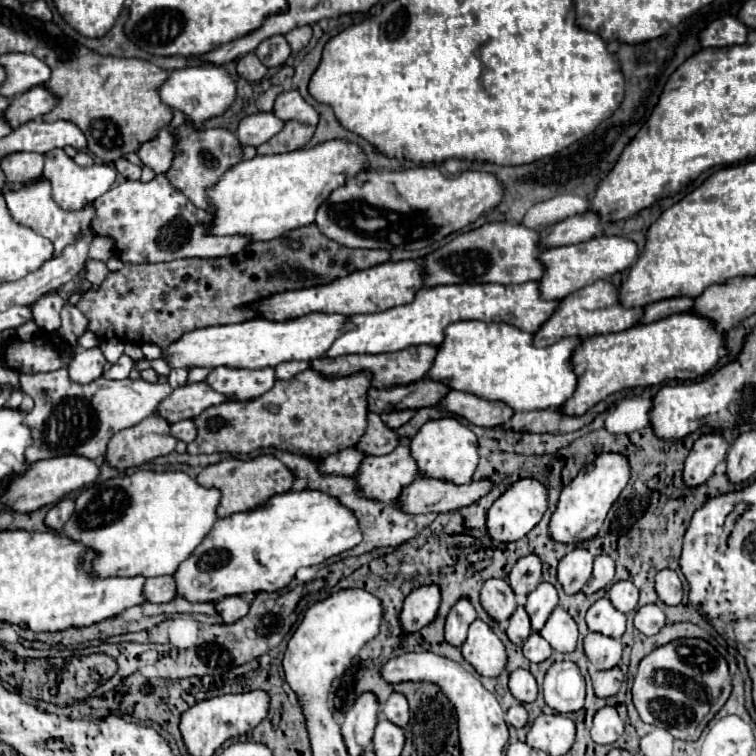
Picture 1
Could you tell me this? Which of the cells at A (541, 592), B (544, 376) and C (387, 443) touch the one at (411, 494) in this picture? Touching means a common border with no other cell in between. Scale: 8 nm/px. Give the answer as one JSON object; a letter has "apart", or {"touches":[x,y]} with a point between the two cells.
{"A":"apart","B":"apart","C":"apart"}

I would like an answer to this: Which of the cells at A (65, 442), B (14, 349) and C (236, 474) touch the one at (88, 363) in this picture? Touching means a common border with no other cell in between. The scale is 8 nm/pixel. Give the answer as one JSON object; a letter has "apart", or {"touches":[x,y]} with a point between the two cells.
{"A":{"touches":[81,382]},"B":{"touches":[72,358]},"C":"apart"}

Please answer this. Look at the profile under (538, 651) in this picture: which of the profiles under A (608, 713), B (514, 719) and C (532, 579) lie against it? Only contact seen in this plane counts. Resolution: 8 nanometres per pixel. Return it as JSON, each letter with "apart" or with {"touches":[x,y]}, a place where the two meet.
{"A":"apart","B":"apart","C":"apart"}

